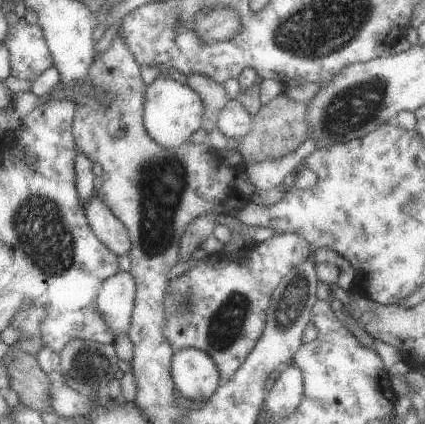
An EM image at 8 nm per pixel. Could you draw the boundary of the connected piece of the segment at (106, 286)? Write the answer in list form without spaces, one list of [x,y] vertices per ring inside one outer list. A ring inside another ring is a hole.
[[[117,271],[99,288],[94,307],[112,331],[114,339],[128,331],[134,300],[134,281],[129,272]]]

